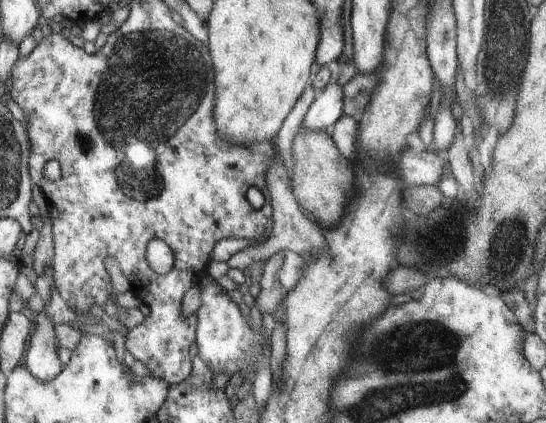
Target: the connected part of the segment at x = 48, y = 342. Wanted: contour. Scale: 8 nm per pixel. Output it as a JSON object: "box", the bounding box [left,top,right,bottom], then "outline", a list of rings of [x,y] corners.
{"box":[24,312,63,382],"outline":[[[39,312],[28,337],[24,366],[42,382],[53,379],[63,368],[57,356],[56,327]]]}

